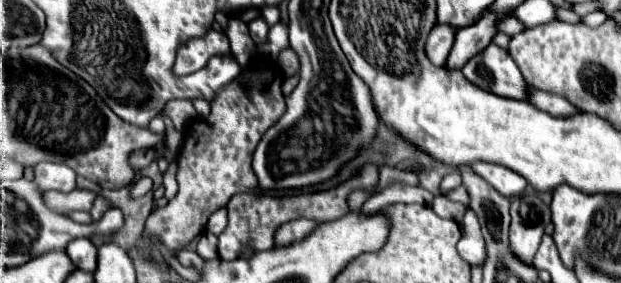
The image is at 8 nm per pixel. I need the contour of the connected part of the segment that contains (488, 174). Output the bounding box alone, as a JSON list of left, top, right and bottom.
[469,163,527,197]

